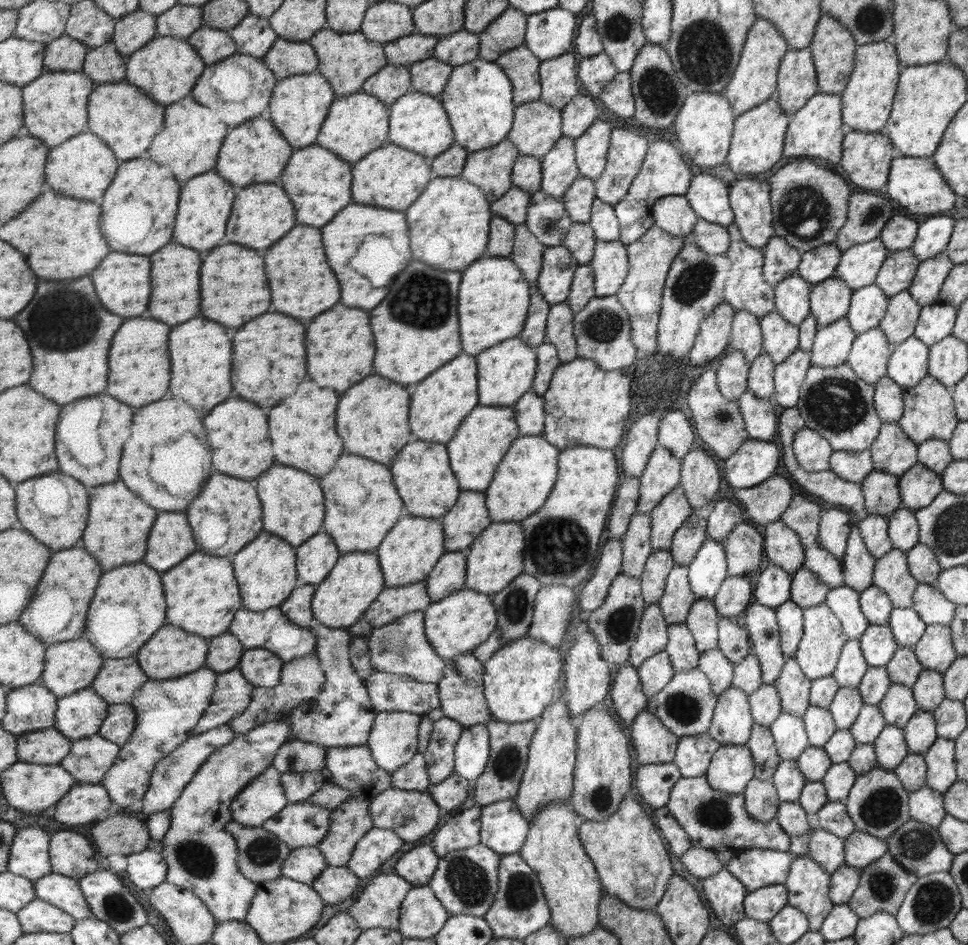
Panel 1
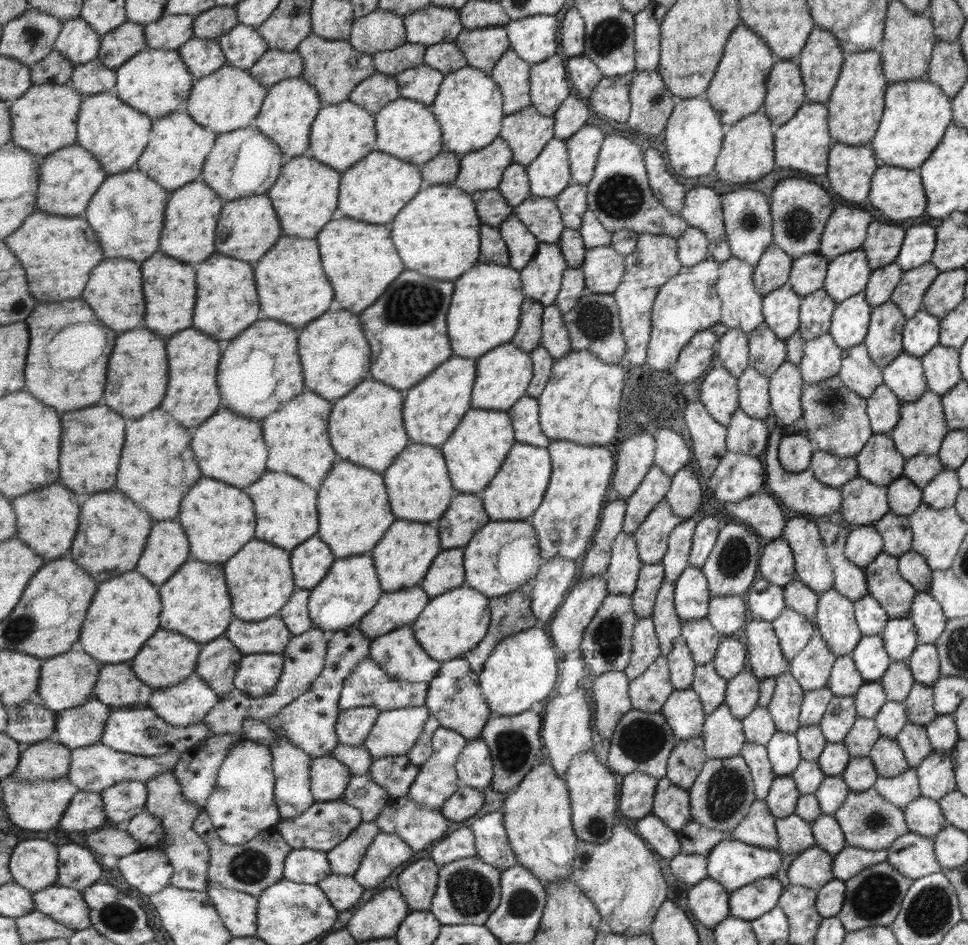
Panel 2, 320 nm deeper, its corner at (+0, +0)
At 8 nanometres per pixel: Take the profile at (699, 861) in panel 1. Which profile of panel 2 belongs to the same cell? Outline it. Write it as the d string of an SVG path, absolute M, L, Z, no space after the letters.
M678 854L670 860L670 868L676 879L688 887L709 877L708 857L702 854Z

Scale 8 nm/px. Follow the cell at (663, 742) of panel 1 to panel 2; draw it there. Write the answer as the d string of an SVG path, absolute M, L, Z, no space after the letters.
M633 709L619 721L609 741L607 765L611 770L623 776L639 771L662 779L669 771L668 760L676 748L678 739L668 723L668 718L665 718L662 712L651 713Z

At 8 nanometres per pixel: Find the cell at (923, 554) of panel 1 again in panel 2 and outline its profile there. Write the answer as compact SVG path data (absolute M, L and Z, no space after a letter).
M909 549L896 559L898 560L897 570L901 578L908 582L917 593L927 592L932 570L927 566L924 558Z

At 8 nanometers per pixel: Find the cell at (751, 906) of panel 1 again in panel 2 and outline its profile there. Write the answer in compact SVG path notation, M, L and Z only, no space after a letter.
M773 876L759 878L731 892L731 917L750 921L764 916L777 904L783 886Z

